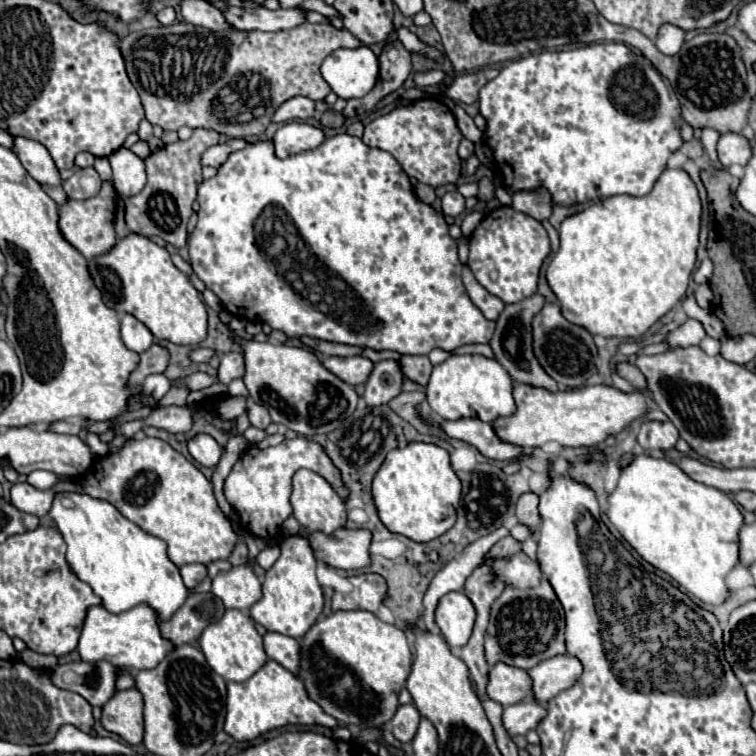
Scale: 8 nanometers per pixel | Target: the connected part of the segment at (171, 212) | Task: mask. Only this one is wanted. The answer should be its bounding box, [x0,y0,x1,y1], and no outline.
[115,128,219,248]

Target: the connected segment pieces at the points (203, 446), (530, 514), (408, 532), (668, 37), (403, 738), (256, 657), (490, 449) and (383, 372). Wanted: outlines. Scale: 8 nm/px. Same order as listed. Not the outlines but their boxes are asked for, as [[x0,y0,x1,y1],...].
[[189,434,223,466],[517,492,541,532],[373,442,461,542],[655,24,685,56],[391,704,421,742],[199,610,267,682],[439,418,525,460],[365,360,403,406]]

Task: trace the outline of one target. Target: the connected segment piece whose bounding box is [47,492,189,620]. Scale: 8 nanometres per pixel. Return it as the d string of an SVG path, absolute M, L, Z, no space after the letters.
M57 492L47 516L67 544L73 572L93 588L109 612L119 614L145 602L157 610L159 620L167 620L187 600L189 590L167 556L167 544L143 532L107 500L81 492Z

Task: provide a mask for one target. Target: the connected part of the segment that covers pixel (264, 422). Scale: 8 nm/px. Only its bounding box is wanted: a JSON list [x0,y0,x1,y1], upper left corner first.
[247,402,271,430]

